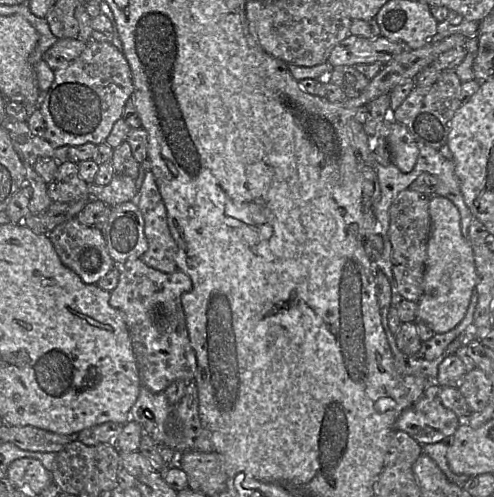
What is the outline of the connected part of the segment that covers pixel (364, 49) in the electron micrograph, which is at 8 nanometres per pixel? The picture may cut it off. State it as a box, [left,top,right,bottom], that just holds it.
[327,35,406,67]

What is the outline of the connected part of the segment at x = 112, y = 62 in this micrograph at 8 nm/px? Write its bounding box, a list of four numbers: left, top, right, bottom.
[40,41,134,147]

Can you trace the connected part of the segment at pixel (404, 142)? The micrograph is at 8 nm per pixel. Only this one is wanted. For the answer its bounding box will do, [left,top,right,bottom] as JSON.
[387,122,419,173]

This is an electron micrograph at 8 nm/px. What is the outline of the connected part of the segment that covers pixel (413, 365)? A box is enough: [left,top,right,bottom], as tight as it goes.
[381,290,478,383]

